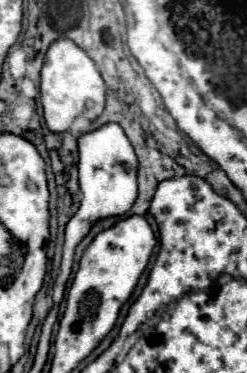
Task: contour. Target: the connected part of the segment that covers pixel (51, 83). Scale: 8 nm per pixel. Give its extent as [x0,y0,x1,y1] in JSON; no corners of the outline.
[40,38,106,132]

